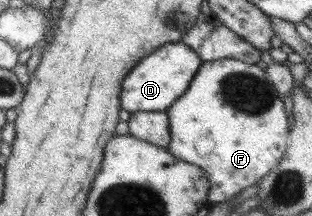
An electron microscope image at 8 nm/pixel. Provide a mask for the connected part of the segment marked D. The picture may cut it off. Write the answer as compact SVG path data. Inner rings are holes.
M182 42L160 45L157 51L138 61L137 65L123 77L119 107L129 114L145 111L164 112L177 97L185 93L201 63L199 56Z

